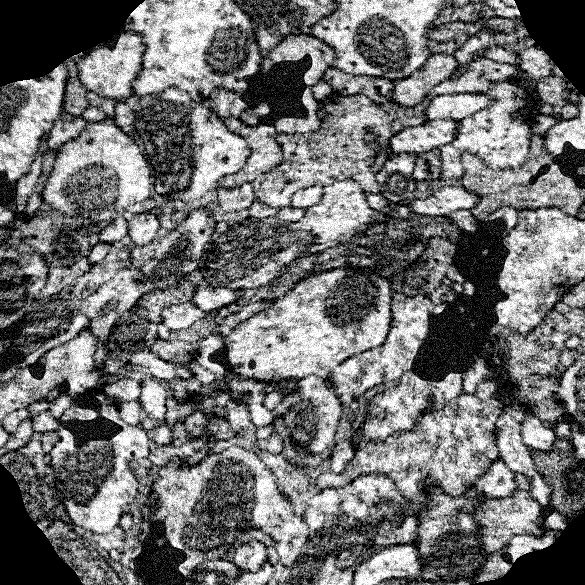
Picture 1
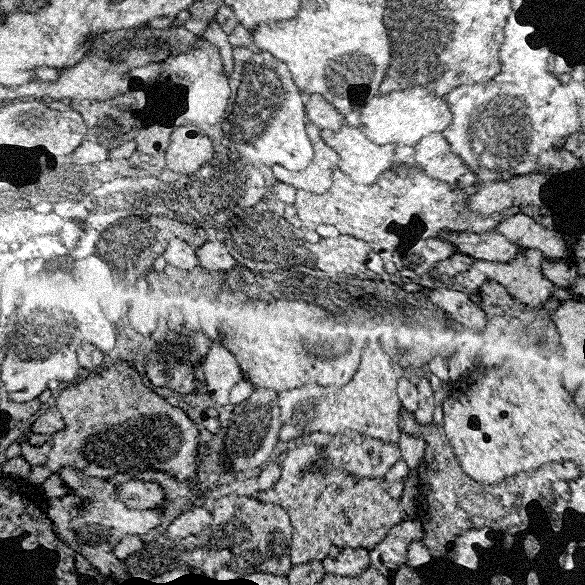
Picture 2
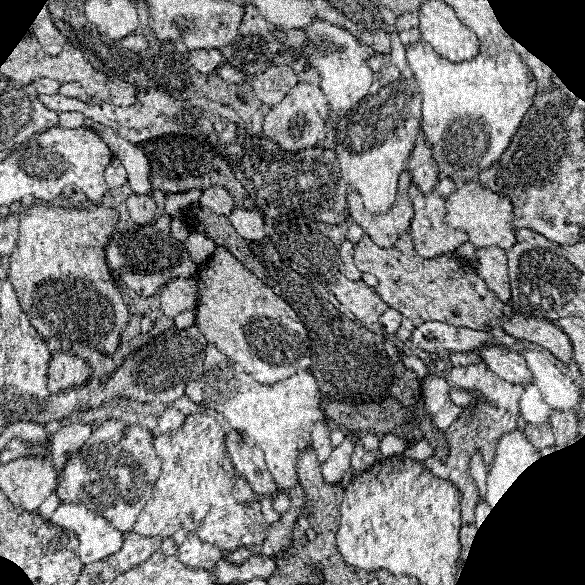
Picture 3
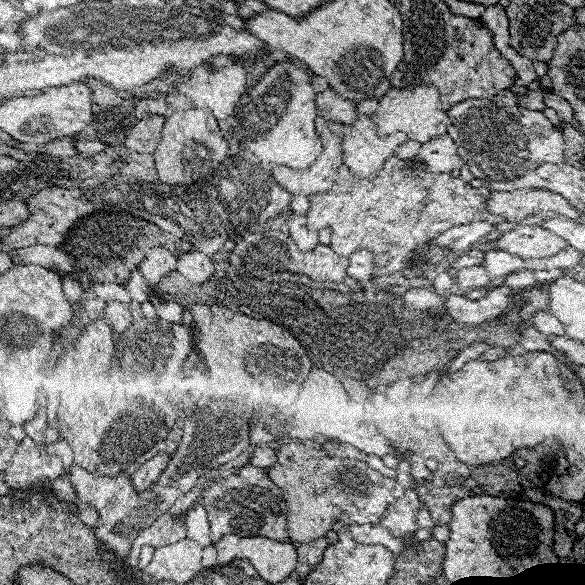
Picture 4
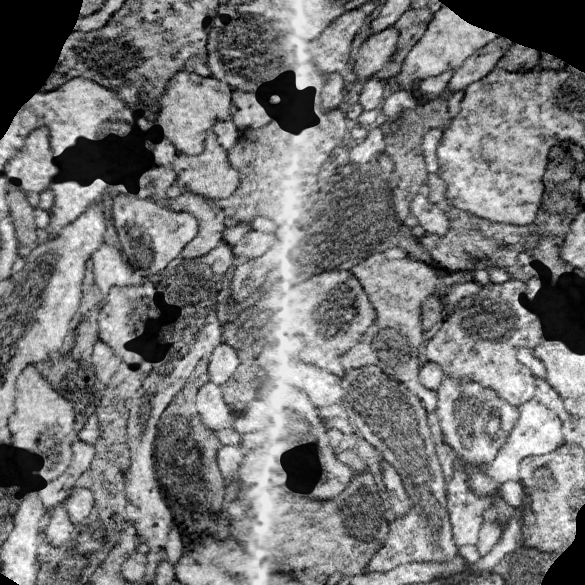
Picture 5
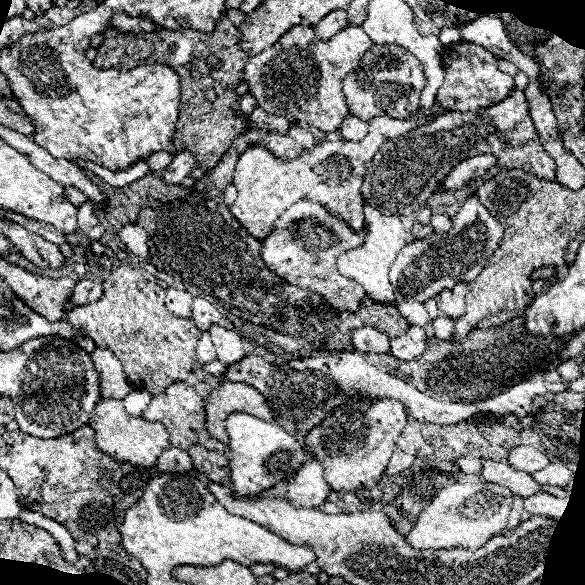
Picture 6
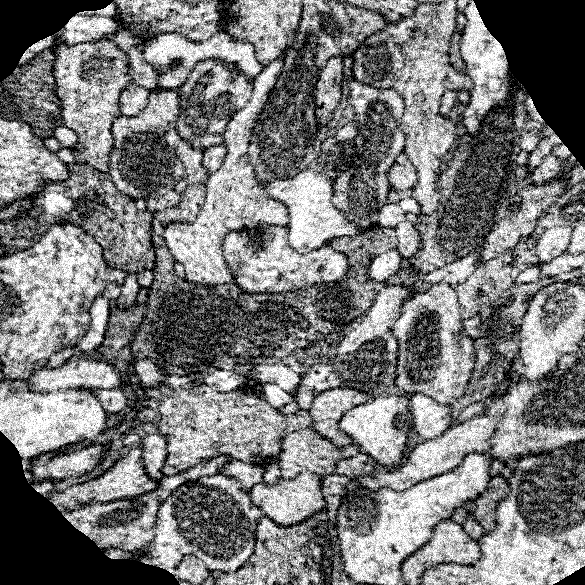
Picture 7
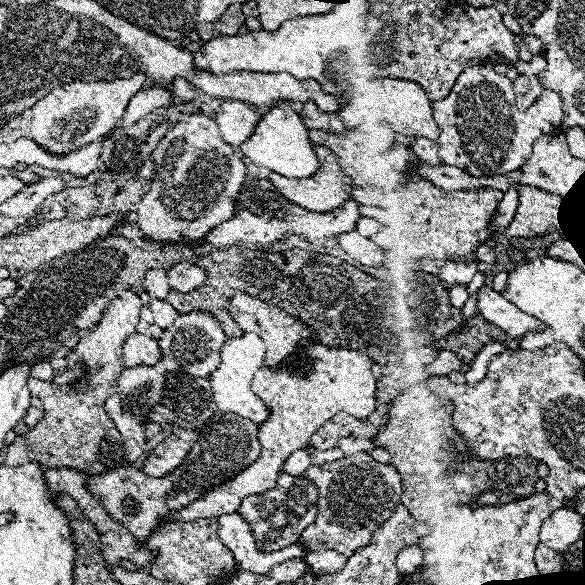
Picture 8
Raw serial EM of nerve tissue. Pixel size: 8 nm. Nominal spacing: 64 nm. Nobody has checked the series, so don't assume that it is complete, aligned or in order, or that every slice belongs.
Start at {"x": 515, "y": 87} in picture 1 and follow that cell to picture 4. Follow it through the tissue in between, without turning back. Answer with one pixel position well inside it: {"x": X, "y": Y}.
{"x": 473, "y": 277}

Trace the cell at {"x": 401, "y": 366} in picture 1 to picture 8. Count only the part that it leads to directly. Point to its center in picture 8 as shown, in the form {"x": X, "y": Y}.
{"x": 319, "y": 383}

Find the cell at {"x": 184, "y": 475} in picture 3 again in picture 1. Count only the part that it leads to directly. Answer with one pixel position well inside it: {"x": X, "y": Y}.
{"x": 453, "y": 445}

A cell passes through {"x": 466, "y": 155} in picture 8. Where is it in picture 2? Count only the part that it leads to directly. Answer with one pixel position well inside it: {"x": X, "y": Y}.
{"x": 508, "y": 122}

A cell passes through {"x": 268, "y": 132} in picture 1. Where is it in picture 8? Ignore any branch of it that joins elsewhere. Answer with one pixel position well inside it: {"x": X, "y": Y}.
{"x": 323, "y": 192}

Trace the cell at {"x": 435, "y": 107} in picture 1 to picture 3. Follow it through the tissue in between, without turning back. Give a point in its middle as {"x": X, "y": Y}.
{"x": 560, "y": 393}

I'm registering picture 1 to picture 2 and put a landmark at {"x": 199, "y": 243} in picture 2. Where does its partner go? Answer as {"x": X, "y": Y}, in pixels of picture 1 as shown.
{"x": 187, "y": 299}

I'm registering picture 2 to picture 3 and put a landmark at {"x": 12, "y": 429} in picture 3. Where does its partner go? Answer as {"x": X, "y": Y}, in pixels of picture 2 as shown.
{"x": 126, "y": 551}

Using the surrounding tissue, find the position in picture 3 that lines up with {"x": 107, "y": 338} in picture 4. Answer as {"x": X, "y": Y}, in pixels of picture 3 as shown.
{"x": 117, "y": 219}

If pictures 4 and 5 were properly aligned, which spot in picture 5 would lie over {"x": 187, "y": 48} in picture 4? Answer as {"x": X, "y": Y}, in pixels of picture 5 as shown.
{"x": 60, "y": 281}

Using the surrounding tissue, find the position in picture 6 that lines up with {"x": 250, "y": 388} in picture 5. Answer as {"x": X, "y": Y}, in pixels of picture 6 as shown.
{"x": 384, "y": 312}

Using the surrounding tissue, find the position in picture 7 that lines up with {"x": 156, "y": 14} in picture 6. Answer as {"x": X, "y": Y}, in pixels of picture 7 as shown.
{"x": 15, "y": 194}

